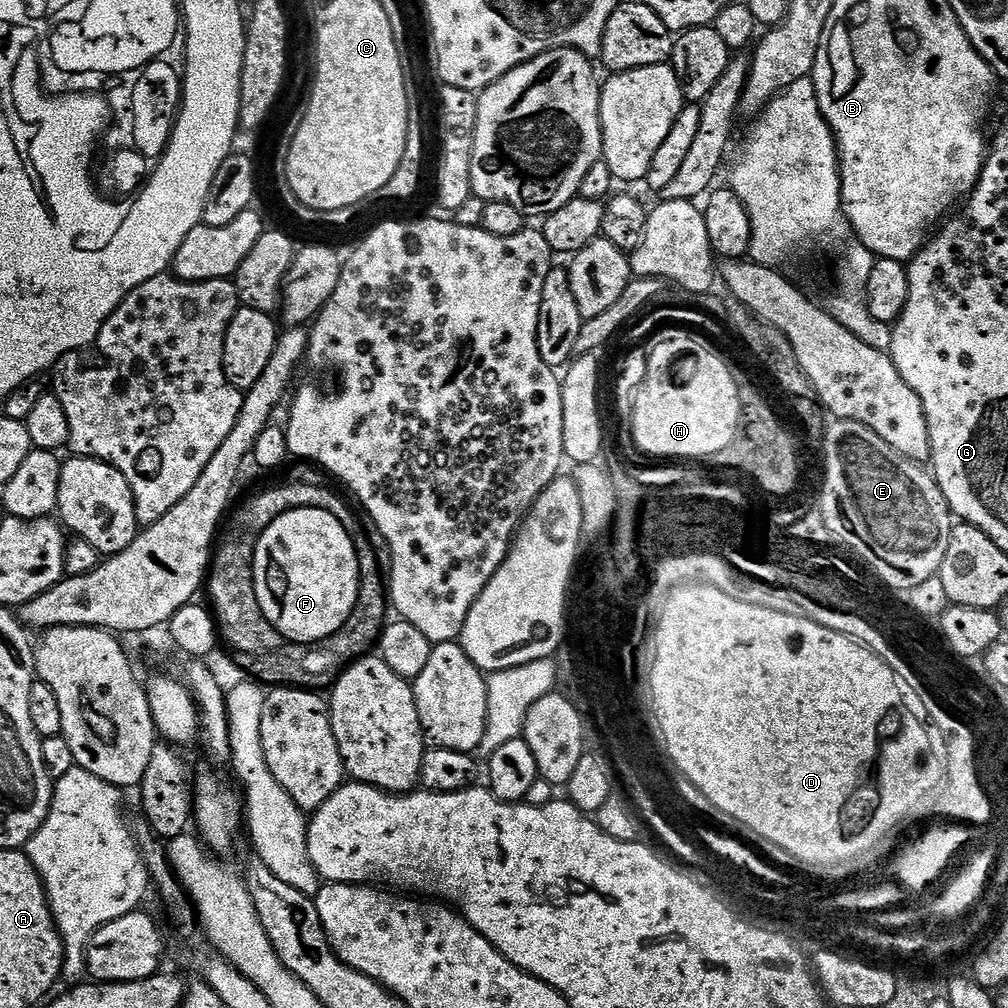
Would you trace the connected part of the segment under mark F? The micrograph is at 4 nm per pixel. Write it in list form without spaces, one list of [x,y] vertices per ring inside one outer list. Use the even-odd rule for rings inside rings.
[[[299,508],[279,516],[262,534],[252,559],[254,586],[258,606],[262,606],[265,621],[273,624],[293,645],[327,641],[329,636],[343,628],[352,616],[360,587],[360,563],[350,534],[330,514],[321,508]]]

